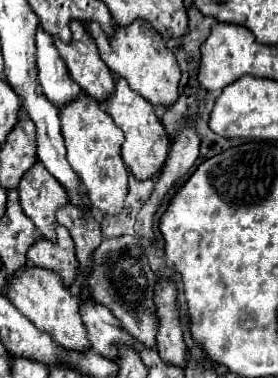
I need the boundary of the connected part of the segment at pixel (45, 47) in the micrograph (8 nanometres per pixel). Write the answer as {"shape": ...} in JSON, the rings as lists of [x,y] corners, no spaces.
{"shape":[[[39,25],[37,35],[35,35],[35,45],[37,45],[37,77],[39,85],[43,89],[43,95],[53,103],[53,105],[65,105],[73,101],[79,95],[79,85],[71,81],[71,75],[67,73],[65,61],[59,57],[59,51],[55,49],[55,37]]]}

